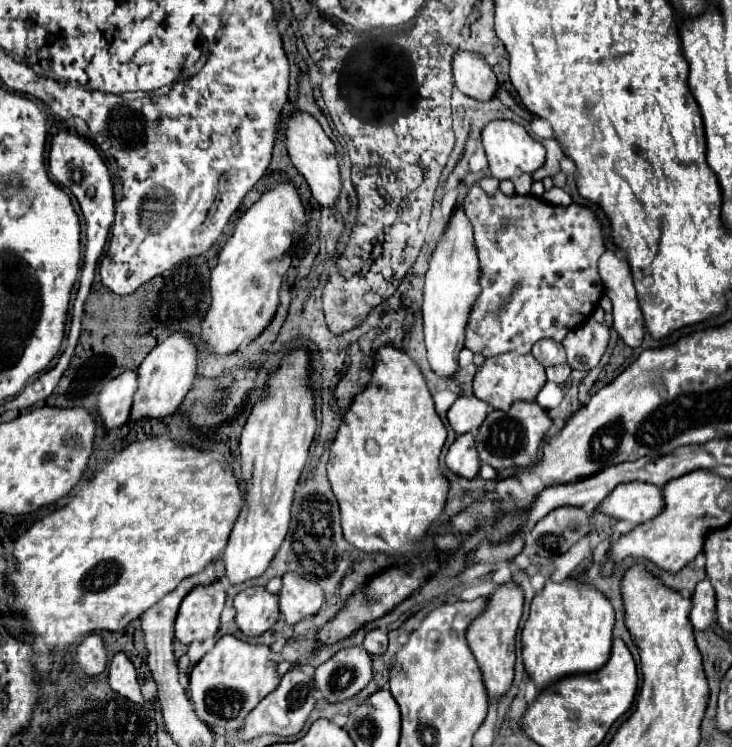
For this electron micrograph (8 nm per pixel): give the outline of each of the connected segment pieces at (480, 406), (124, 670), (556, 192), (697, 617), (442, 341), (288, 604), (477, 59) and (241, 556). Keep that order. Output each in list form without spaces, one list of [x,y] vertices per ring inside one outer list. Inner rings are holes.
[[[459,397],[447,411],[447,421],[457,435],[479,429],[489,413],[489,405],[477,397]]]
[[[117,653],[109,665],[109,685],[121,697],[127,697],[129,701],[135,701],[135,703],[143,703],[135,667],[123,653]]]
[[[559,187],[545,191],[543,199],[547,199],[547,203],[555,203],[555,205],[569,205],[571,203],[571,195]]]
[[[703,579],[697,583],[691,601],[693,601],[693,609],[691,609],[689,619],[695,627],[695,631],[709,629],[709,625],[713,623],[713,617],[715,617],[715,591],[713,591],[713,585],[709,583],[709,579]]]
[[[463,209],[455,211],[451,227],[445,231],[437,249],[431,255],[429,271],[425,279],[423,293],[423,325],[425,325],[425,345],[427,361],[435,375],[449,379],[459,369],[459,353],[465,341],[465,325],[473,301],[481,293],[479,289],[479,259],[473,245],[473,229]]]
[[[297,573],[283,575],[283,589],[279,593],[279,609],[283,621],[289,625],[299,623],[309,615],[317,615],[325,601],[323,589]]]
[[[455,53],[453,75],[457,89],[467,97],[473,97],[477,101],[489,101],[497,93],[497,77],[487,61],[477,53]]]
[[[299,349],[287,353],[281,369],[269,375],[265,399],[257,401],[247,417],[241,435],[241,479],[245,487],[245,505],[229,537],[229,551],[223,551],[225,575],[231,585],[245,583],[265,573],[279,551],[291,521],[291,503],[295,485],[303,471],[303,457],[315,435],[313,391],[309,387],[309,355]]]

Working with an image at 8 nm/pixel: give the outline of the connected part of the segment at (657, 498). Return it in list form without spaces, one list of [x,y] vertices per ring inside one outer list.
[[[623,483],[597,507],[597,511],[639,525],[663,511],[663,491],[651,483]]]

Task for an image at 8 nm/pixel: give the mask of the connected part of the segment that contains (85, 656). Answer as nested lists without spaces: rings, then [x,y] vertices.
[[[89,635],[77,645],[75,663],[83,673],[87,673],[87,677],[95,677],[105,671],[107,653],[101,635]]]

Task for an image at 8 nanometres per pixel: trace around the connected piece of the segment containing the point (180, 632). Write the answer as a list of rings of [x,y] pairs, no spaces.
[[[223,583],[197,587],[181,603],[175,621],[175,639],[183,645],[215,637],[219,629],[219,615],[225,603]]]

